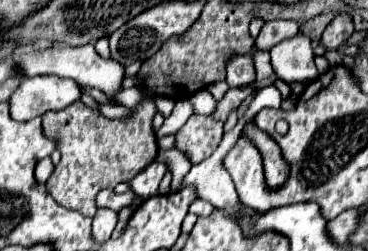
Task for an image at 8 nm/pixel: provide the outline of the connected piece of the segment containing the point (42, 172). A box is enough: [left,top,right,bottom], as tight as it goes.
[34,158,52,184]

